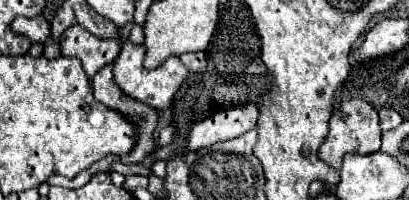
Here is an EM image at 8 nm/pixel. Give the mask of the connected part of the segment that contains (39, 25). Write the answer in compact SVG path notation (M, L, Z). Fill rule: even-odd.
M36 16L32 20L26 20L26 25L22 25L22 33L16 34L26 36L32 44L36 44L36 42L44 44L46 38L50 36L50 24L46 22L44 16Z

